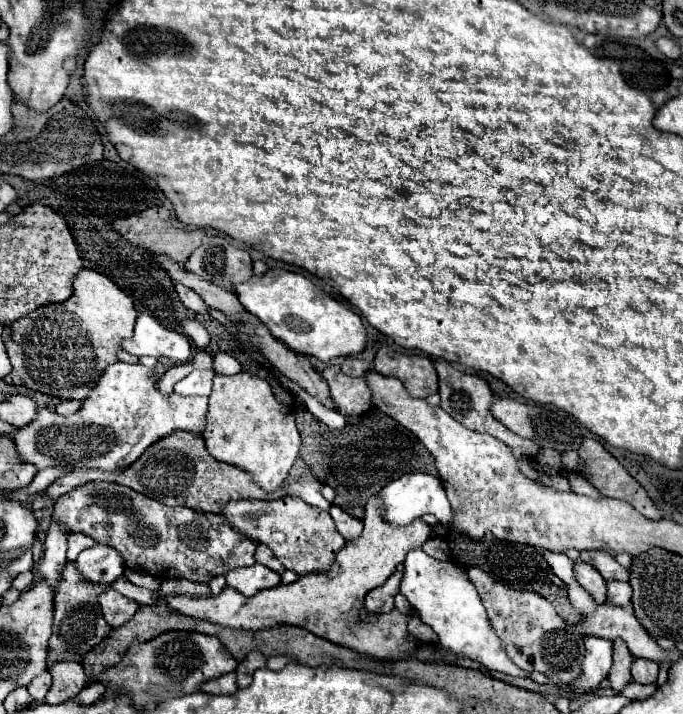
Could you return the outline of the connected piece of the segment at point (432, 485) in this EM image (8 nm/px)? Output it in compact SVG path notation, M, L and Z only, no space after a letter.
M405 474L401 478L397 478L395 482L387 484L381 490L381 498L385 502L385 518L391 520L415 520L421 518L423 514L433 514L435 518L449 518L451 516L451 506L449 500L445 496L445 490L441 486L441 480L437 476L429 476L429 474Z

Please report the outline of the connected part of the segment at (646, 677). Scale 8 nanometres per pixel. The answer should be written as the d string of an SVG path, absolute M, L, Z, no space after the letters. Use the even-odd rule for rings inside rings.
M643 658L633 660L631 676L637 684L653 684L657 680L657 672L659 672L659 666L655 662L647 662Z

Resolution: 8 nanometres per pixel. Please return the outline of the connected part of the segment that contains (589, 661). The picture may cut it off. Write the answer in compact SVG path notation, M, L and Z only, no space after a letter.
M585 638L585 658L583 674L575 680L575 690L587 690L599 686L599 682L609 674L611 668L611 642L599 638Z

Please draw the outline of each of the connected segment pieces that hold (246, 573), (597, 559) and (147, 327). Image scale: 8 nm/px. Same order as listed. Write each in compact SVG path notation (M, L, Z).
M257 562L247 568L235 568L227 572L225 578L227 578L227 586L239 590L243 596L255 596L257 592L265 588L273 588L281 582L281 576L277 572Z
M581 552L579 560L591 564L607 582L611 582L611 580L627 582L629 580L627 568L623 568L621 564L617 564L615 558L609 556L609 554L603 554L603 552Z
M139 314L135 334L125 342L125 350L135 356L167 356L177 358L181 352L181 338L177 332L161 328L149 314Z

